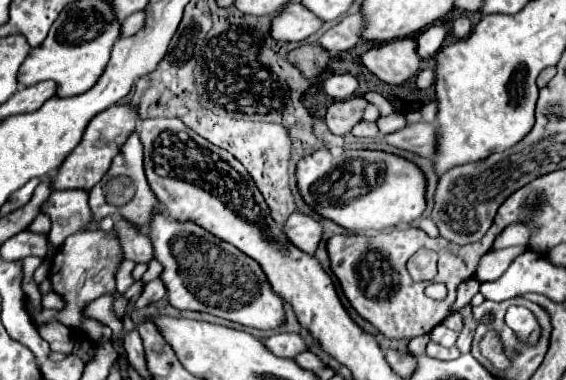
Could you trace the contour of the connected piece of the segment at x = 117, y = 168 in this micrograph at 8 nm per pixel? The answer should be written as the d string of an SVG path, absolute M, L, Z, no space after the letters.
M133 133L127 143L121 147L119 155L113 159L105 179L99 183L99 189L89 191L89 207L97 219L103 219L111 215L113 219L125 219L137 229L149 229L149 223L153 221L153 213L161 211L159 199L149 191L145 173L143 173L143 147L139 141L139 135Z

